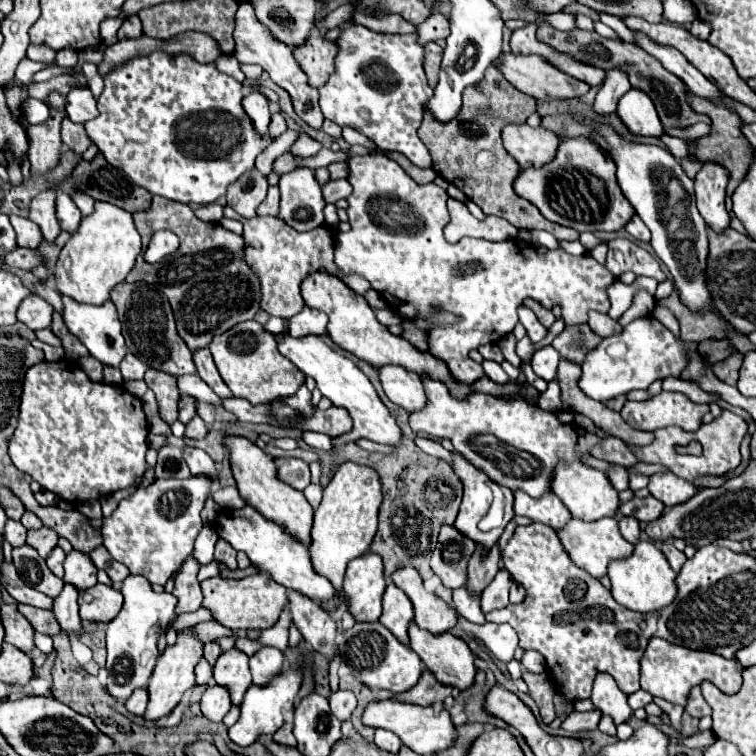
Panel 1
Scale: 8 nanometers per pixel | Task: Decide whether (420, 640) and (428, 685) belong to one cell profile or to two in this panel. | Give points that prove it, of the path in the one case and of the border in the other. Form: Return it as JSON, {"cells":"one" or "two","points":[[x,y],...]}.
{"cells":"two","points":[[424,668],[431,671],[435,679],[439,680],[439,683],[452,688]]}

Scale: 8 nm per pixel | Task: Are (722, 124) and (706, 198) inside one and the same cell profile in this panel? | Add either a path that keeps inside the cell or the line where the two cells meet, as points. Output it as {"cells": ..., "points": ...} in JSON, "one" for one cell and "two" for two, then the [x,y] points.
{"cells":"two","points":[[701,161],[707,160],[723,164],[730,171],[729,182],[726,190],[728,195]]}

